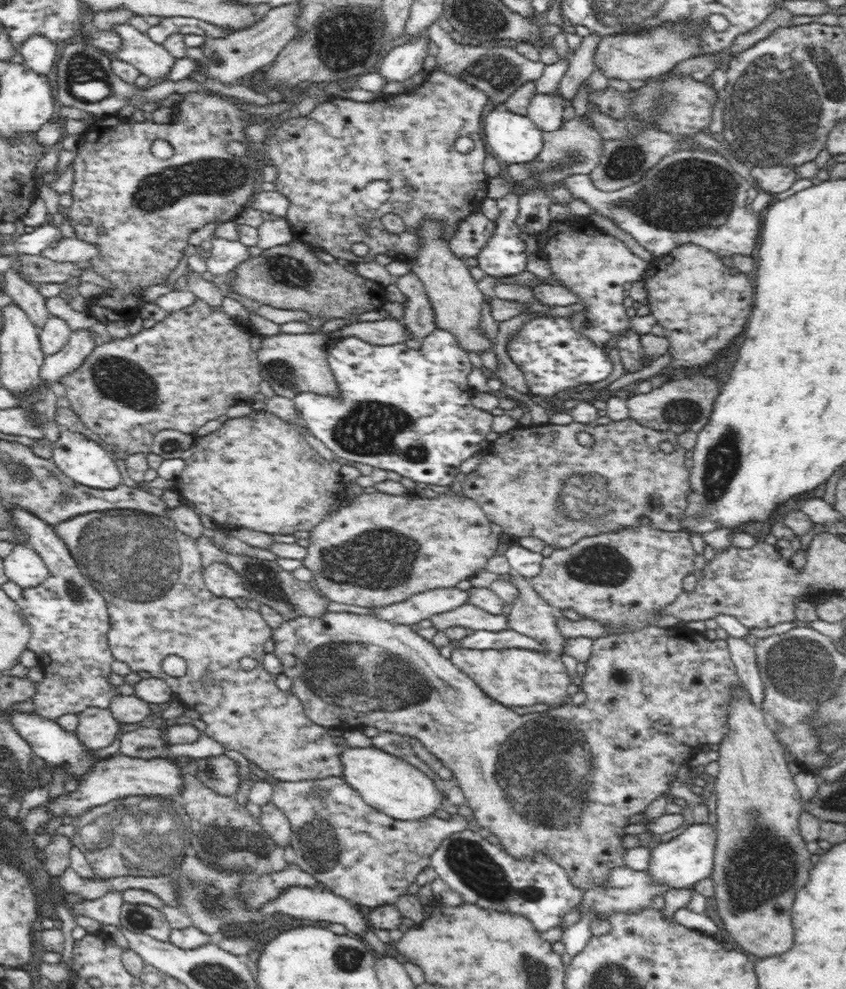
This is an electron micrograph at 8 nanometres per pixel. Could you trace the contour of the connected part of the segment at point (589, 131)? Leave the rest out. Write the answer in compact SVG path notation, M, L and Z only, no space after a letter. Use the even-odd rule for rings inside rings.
M594 70L587 80L587 84L594 89L581 86L578 88L576 96L569 100L571 107L575 110L575 118L564 122L563 125L556 130L543 131L542 150L532 162L529 162L532 169L536 171L532 177L536 182L538 181L540 187L550 183L561 182L564 178L571 175L588 175L600 164L604 140L595 128L582 122L580 118L589 109L587 106L588 92L591 90L604 91L604 88L608 86L608 81L606 80L606 76L602 76L602 72L594 72Z

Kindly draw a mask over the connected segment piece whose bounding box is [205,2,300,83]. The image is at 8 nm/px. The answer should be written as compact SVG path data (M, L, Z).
M299 3L282 5L271 8L262 19L246 30L234 31L225 38L205 37L205 43L216 52L222 62L206 65L206 73L222 83L235 83L256 75L269 66L278 54L296 39L300 29L296 27L295 16L299 12Z

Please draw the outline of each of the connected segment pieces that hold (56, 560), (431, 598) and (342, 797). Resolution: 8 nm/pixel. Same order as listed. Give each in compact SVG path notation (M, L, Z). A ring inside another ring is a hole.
M7 506L11 513L12 524L26 531L30 548L43 559L49 573L46 581L35 588L22 590L22 596L16 600L25 621L30 625L31 635L27 649L38 656L38 665L44 673L44 678L37 684L35 695L31 698L34 702L34 713L44 719L57 720L62 715L78 714L90 707L108 709L111 697L121 694L118 687L108 681L115 659L107 639L107 632L111 627L107 602L92 586L89 578L81 572L81 567L77 565L76 559L71 555L65 542L57 536L52 525L25 509Z
M458 588L428 590L412 595L407 601L402 601L387 607L375 608L375 616L394 624L418 624L421 620L430 619L435 614L442 614L466 604L469 592Z
M323 777L320 780L278 781L272 786L271 800L288 817L292 827L289 847L294 852L294 864L325 884L334 894L352 904L368 908L394 905L402 894L408 894L418 873L428 866L431 854L450 835L467 832L466 820L452 815L443 820L435 815L419 821L396 820L364 800L343 777Z

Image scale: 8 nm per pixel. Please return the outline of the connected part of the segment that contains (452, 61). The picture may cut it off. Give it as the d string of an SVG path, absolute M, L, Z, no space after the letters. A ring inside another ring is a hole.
M437 22L432 23L425 32L422 32L421 37L426 37L428 41L438 45L438 54L434 56L437 61L436 69L456 74L468 85L481 89L494 105L506 105L522 85L537 81L544 73L545 65L541 61L532 61L506 44L478 45L470 41L457 44L452 40L449 32L444 32Z

